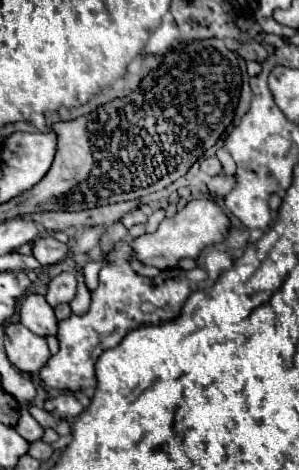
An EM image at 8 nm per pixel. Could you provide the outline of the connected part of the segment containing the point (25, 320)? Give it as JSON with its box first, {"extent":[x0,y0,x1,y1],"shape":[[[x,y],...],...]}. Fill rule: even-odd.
{"extent":[21,293,57,337],"shape":[[[27,293],[21,301],[21,323],[29,327],[33,333],[45,337],[57,333],[57,319],[53,315],[53,307],[49,307],[47,299],[39,293]]]}

